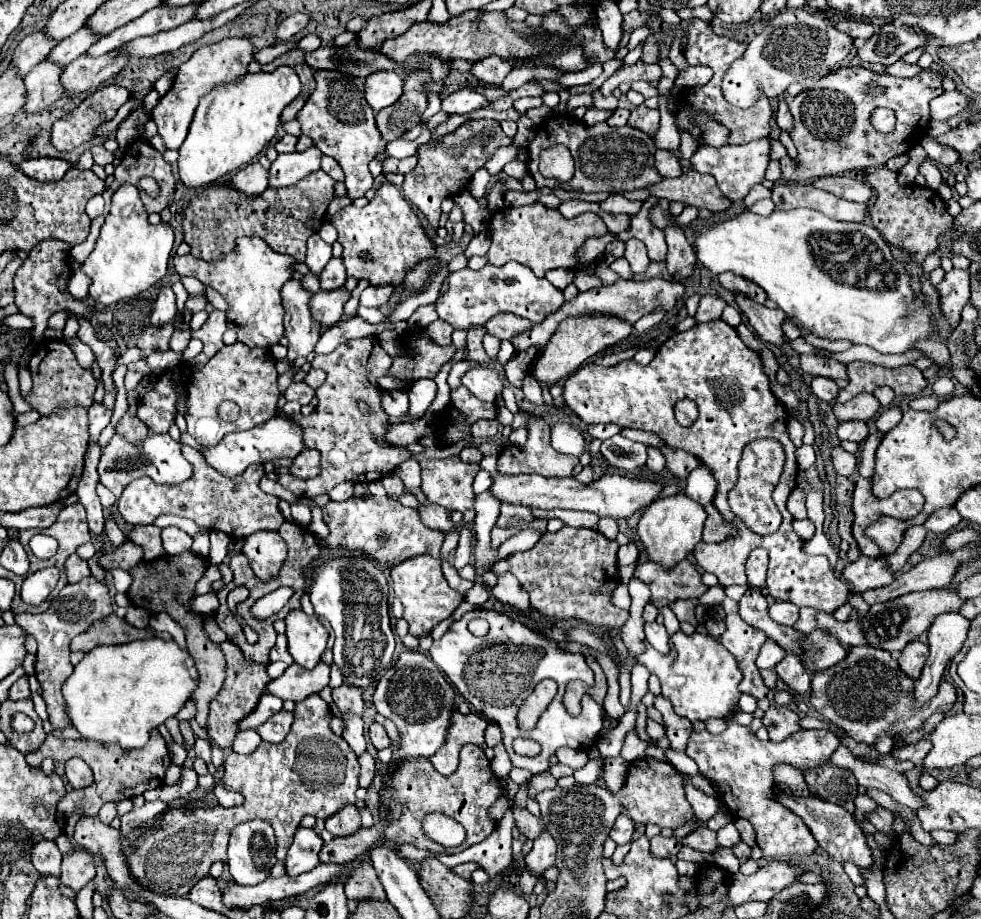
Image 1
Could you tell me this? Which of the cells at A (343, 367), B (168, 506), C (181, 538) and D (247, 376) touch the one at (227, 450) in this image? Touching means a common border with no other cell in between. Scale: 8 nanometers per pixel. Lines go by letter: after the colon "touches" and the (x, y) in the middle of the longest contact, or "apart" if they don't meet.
A: touches (301, 430)
B: touches (222, 474)
C: apart
D: touches (239, 430)

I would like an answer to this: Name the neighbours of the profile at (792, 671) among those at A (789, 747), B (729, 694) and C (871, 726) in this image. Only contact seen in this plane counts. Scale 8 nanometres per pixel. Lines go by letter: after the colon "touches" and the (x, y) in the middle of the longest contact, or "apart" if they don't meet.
A: apart
B: apart
C: touches (810, 683)

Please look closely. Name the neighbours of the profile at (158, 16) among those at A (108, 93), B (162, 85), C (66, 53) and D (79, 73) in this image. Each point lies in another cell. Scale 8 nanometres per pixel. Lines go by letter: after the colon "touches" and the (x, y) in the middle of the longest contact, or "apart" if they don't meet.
A: apart
B: apart
C: touches (93, 44)
D: touches (99, 55)

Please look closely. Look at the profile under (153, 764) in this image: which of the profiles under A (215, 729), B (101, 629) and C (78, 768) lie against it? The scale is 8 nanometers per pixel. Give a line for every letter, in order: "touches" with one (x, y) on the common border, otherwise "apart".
A: apart
B: apart
C: touches (88, 766)

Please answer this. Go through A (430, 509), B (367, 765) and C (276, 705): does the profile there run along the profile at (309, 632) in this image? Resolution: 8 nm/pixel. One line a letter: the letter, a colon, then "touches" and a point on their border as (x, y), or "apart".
A: apart
B: apart
C: apart

